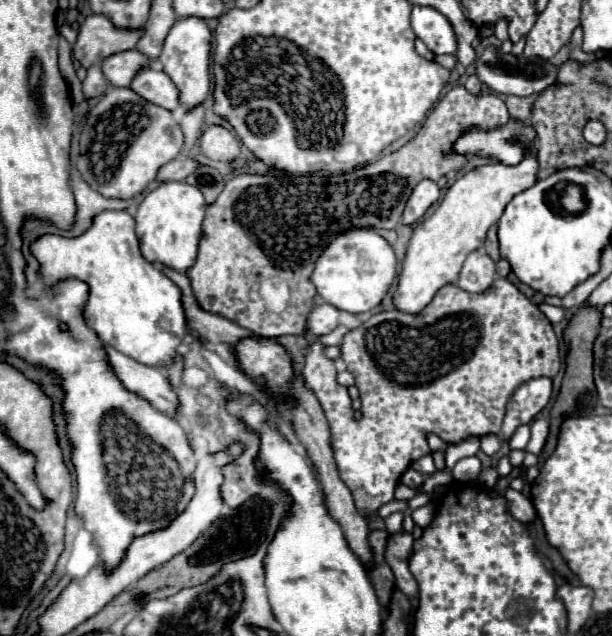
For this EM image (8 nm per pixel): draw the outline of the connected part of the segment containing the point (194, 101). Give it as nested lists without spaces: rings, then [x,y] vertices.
[[[198,17],[178,19],[164,41],[158,61],[162,65],[162,71],[172,79],[172,83],[180,91],[180,103],[188,111],[198,107],[210,91],[210,75],[208,75],[210,47],[212,47],[212,33],[204,23],[204,19],[198,19]]]

